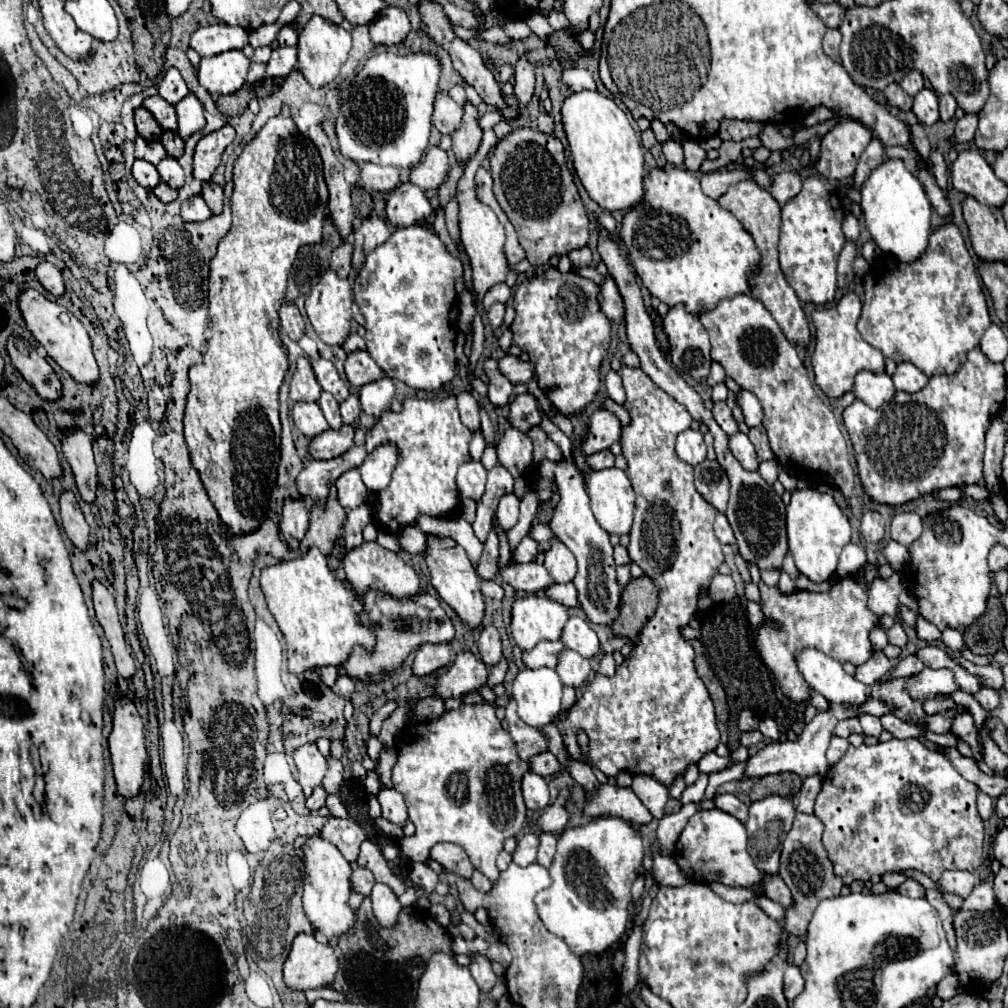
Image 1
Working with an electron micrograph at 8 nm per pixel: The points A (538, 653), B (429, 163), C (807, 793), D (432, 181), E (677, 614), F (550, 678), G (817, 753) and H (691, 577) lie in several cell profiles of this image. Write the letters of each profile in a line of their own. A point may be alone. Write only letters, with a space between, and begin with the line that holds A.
A
B D
C
E H
F
G

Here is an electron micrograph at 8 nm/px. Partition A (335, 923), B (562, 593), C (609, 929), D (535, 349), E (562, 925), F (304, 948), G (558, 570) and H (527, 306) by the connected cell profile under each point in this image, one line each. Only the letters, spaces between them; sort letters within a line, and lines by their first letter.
A
B
C E
D H
F
G

